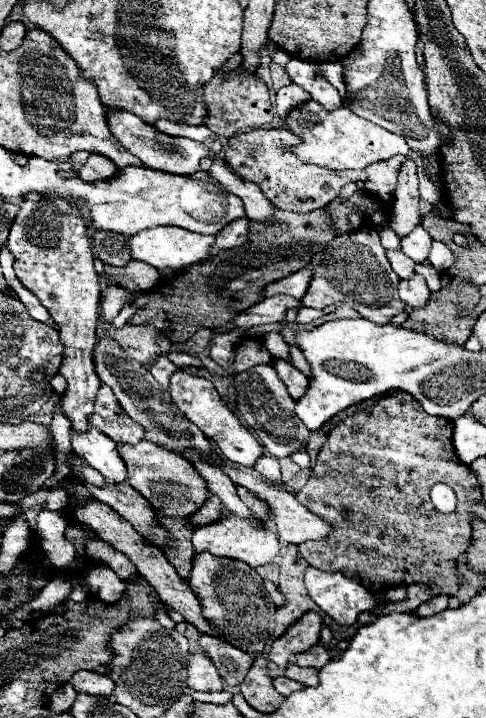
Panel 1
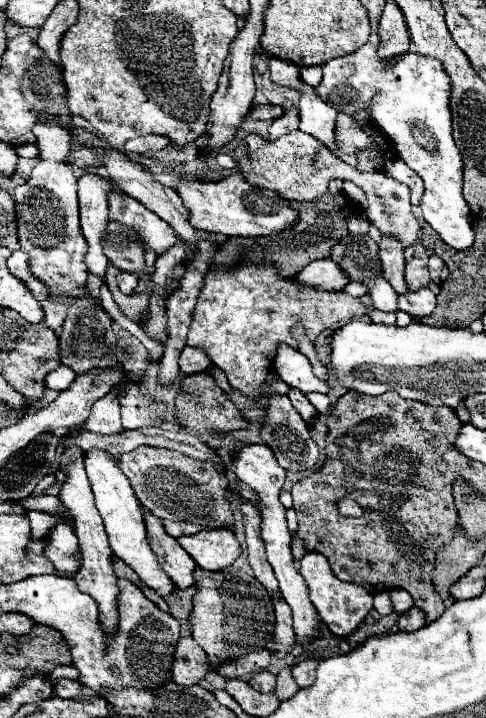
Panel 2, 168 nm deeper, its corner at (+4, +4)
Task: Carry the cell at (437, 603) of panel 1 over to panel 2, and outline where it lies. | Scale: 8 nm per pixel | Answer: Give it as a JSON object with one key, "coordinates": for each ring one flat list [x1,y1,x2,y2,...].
{"coordinates":[[412,606,408,612,404,612,400,616,400,620,398,620,398,628,400,630,418,630,424,624,426,624,426,614,416,606]]}

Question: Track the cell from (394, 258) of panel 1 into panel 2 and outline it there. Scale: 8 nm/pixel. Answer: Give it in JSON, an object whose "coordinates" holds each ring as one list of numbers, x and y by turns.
{"coordinates":[[410,258,406,262,406,284,410,290,418,290,422,286,428,286,430,282,430,274,428,274,428,266,424,260,420,258]]}

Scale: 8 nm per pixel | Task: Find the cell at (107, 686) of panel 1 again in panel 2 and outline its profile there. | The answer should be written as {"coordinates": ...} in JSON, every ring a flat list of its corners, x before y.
{"coordinates":[[62,678,58,680,56,688,54,688,54,694,60,696,60,698,74,698,78,696,82,690,82,684,78,680,68,680,68,678]]}

